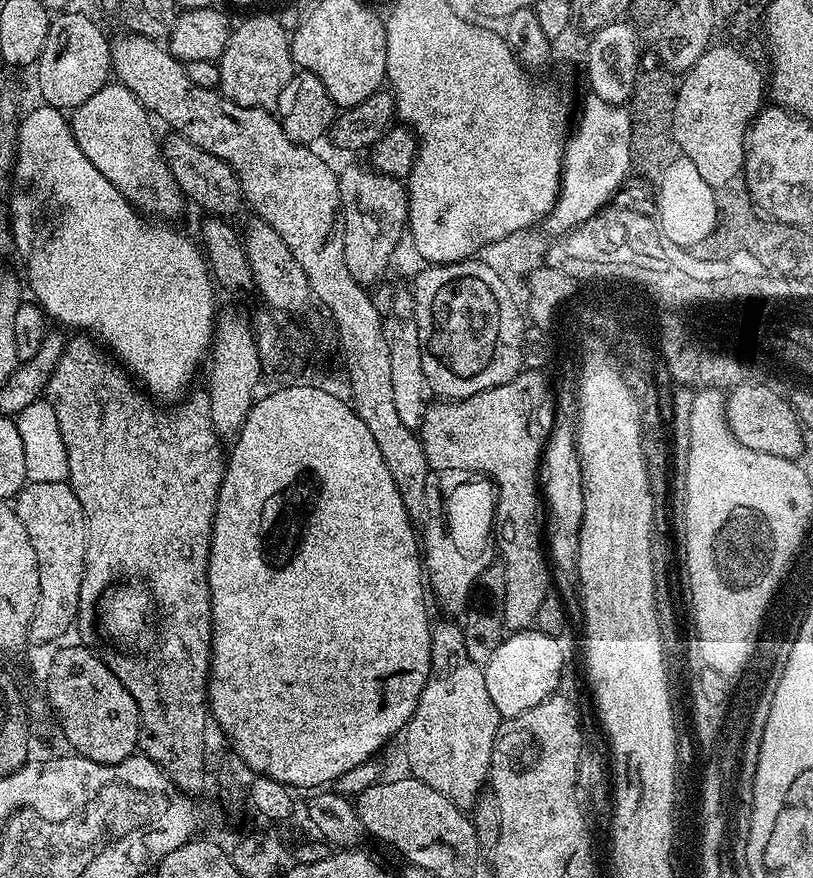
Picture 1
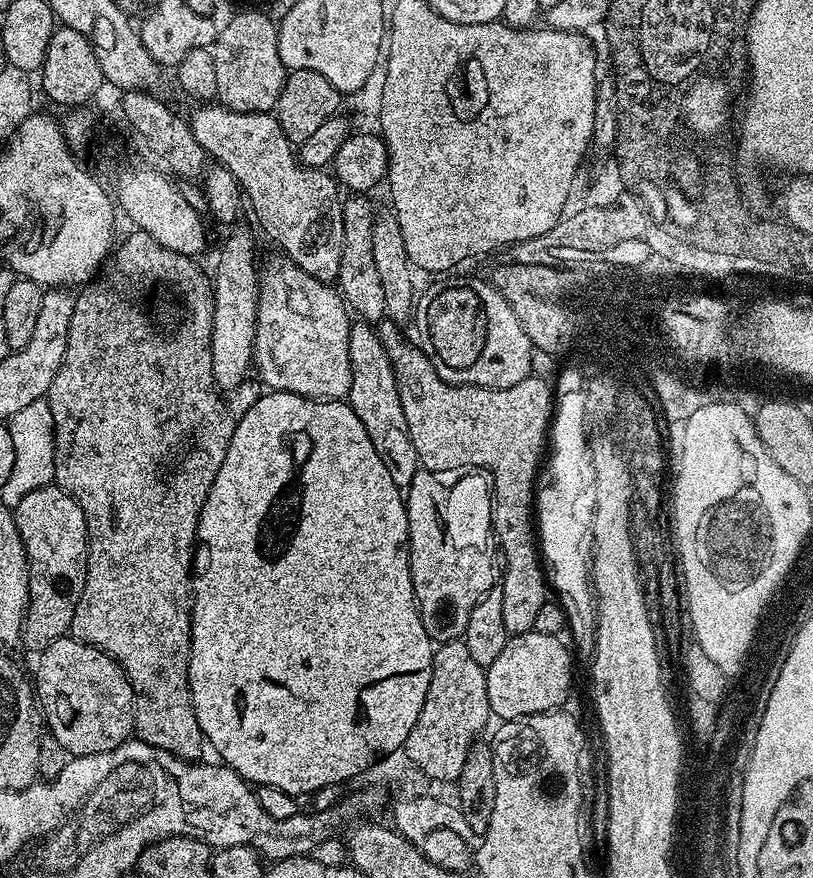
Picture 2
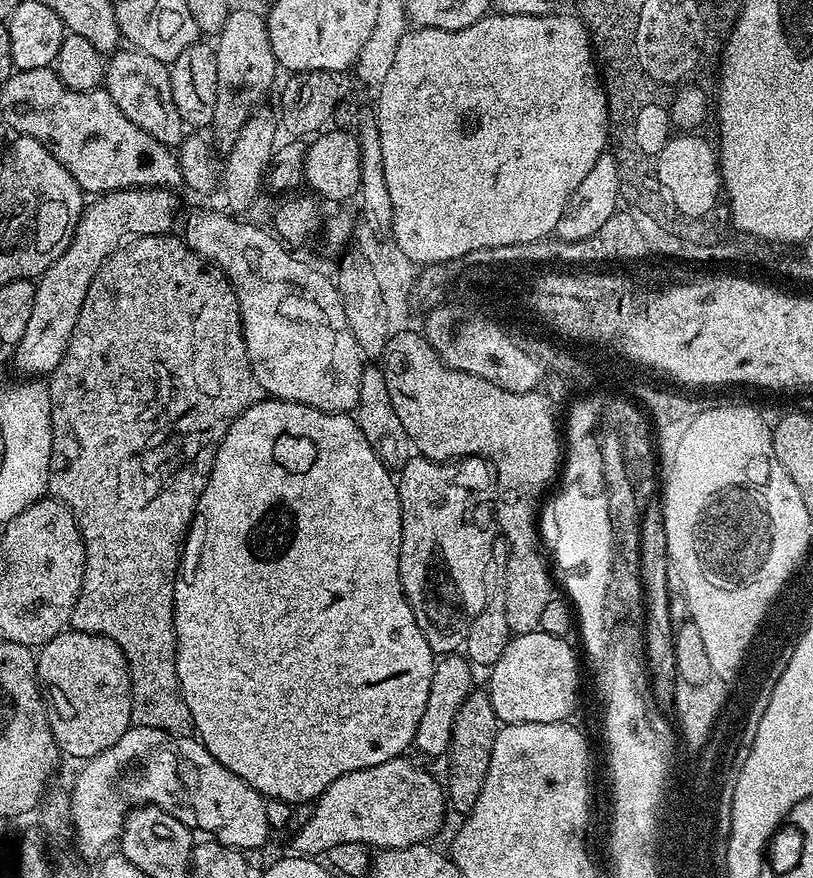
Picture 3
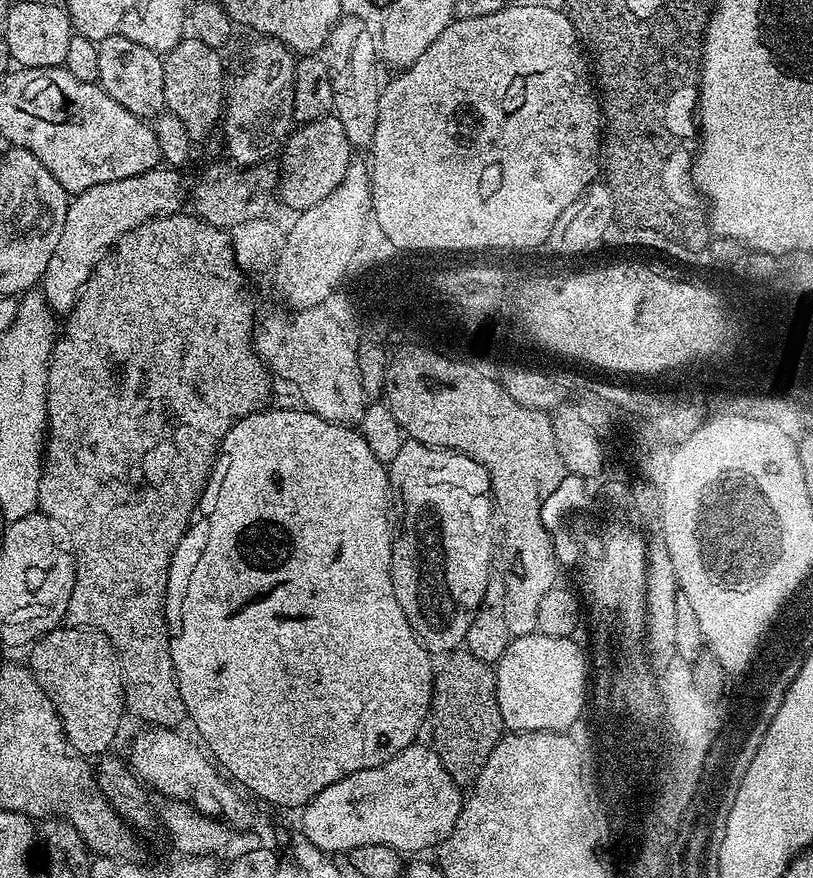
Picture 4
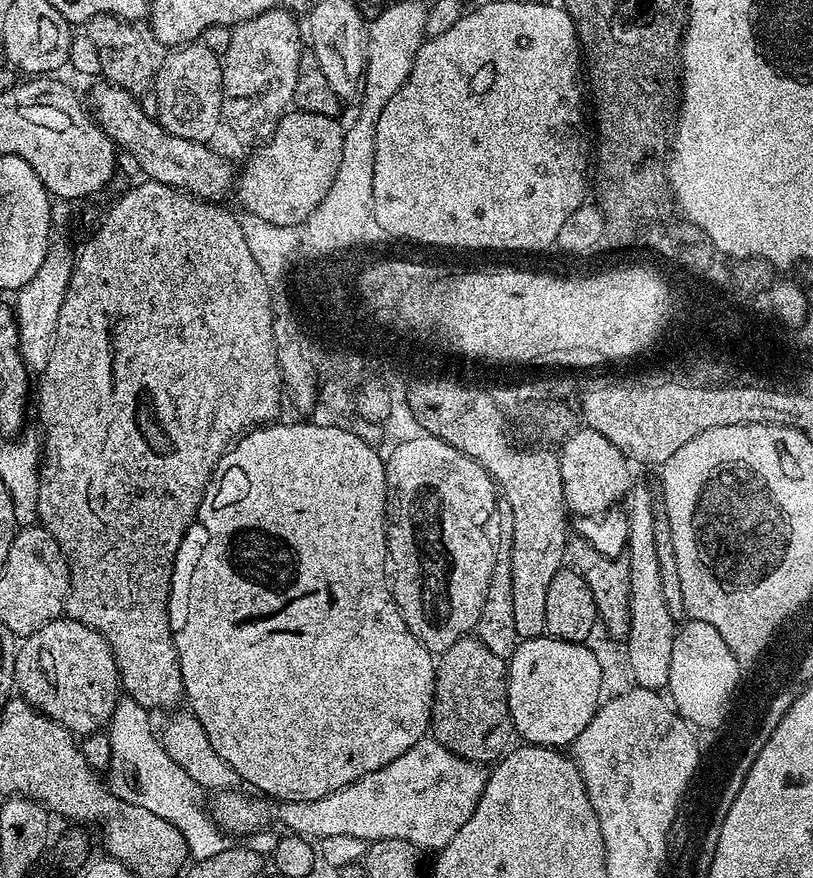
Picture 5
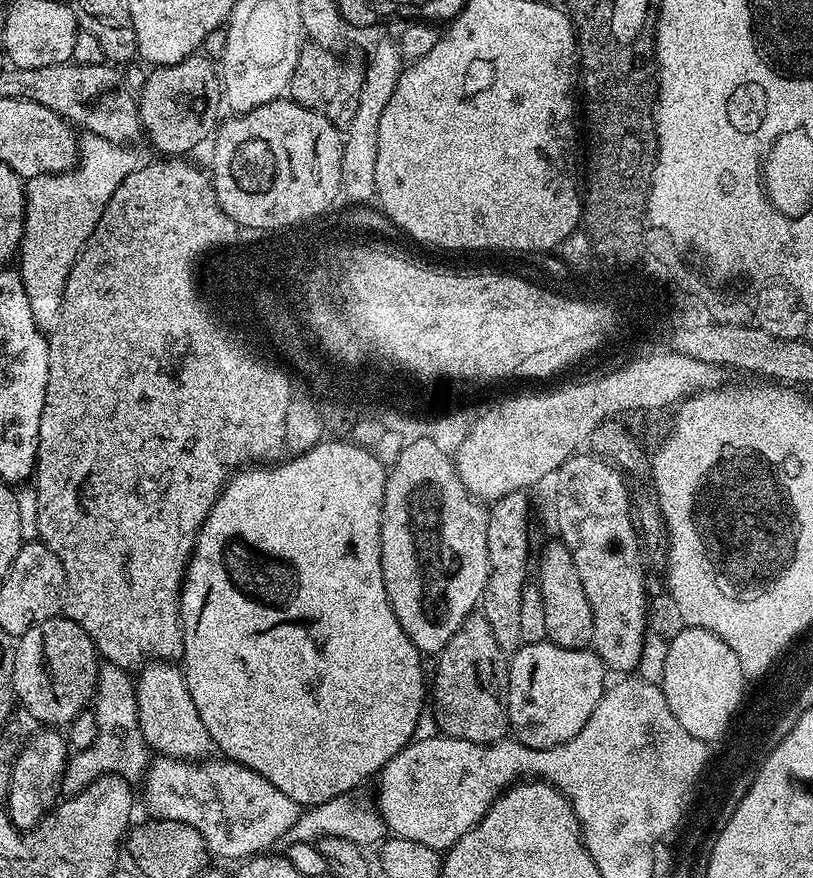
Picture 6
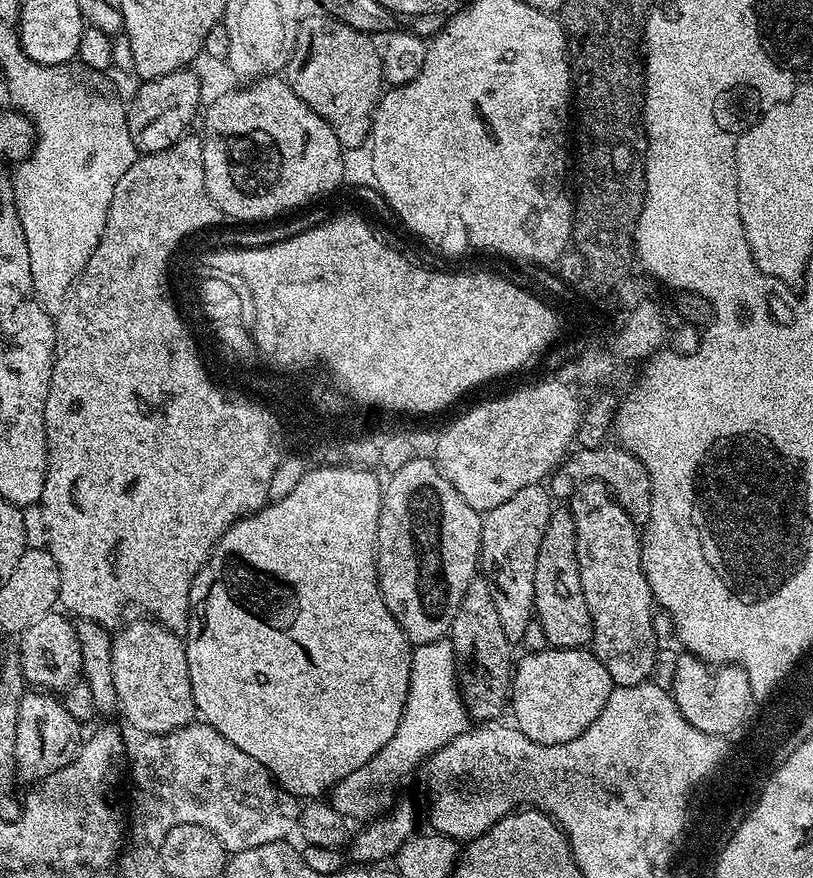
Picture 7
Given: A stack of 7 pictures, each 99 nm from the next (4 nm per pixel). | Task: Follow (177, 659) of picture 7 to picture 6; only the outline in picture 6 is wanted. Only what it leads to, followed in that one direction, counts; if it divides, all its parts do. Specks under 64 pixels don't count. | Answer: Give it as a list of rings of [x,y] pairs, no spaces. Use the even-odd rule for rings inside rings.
[[[149,661],[141,667],[138,675],[135,685],[139,728],[149,749],[176,759],[205,759],[214,745],[190,696],[183,671],[167,661]]]

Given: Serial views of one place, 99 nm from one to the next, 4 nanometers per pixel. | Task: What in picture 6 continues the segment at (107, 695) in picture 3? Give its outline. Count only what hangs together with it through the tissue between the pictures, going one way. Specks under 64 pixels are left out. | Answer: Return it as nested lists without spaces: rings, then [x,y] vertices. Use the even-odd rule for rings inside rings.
[[[53,618],[26,630],[15,641],[14,674],[12,695],[37,720],[40,726],[67,726],[78,714],[93,703],[98,682],[98,670],[102,657],[96,644],[74,621],[67,618]]]

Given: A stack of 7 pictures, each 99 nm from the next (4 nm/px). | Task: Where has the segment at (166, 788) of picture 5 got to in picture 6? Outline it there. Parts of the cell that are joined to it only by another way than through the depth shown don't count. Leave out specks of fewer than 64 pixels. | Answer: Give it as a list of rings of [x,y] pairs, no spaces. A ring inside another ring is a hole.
[[[101,663],[94,697],[94,711],[98,722],[98,738],[84,752],[76,752],[64,769],[64,779],[60,790],[65,797],[77,796],[98,777],[116,773],[129,782],[143,781],[150,763],[150,749],[139,728],[136,685],[133,677],[125,669],[113,664]]]

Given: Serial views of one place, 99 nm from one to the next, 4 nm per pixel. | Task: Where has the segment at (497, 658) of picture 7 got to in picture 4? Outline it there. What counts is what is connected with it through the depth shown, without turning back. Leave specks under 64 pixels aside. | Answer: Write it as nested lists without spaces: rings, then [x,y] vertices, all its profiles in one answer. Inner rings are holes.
[[[457,650],[447,657],[444,665],[439,665],[432,682],[432,706],[430,709],[430,728],[432,724],[432,740],[442,766],[452,776],[452,781],[461,786],[475,784],[482,766],[486,766],[486,758],[490,758],[490,750],[498,746],[506,729],[502,722],[502,710],[498,710],[498,694],[496,693],[496,670],[493,665],[482,662],[482,658],[474,658],[467,650]]]

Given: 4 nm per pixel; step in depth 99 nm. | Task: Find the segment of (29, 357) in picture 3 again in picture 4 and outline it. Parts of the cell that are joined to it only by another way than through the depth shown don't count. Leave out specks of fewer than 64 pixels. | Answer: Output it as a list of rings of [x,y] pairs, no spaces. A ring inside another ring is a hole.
[[[157,166],[139,175],[97,184],[69,201],[61,237],[40,283],[40,291],[51,310],[58,314],[71,311],[102,255],[120,237],[148,220],[177,215],[183,209],[181,206],[188,198],[188,184],[186,188],[182,174],[169,166]]]

